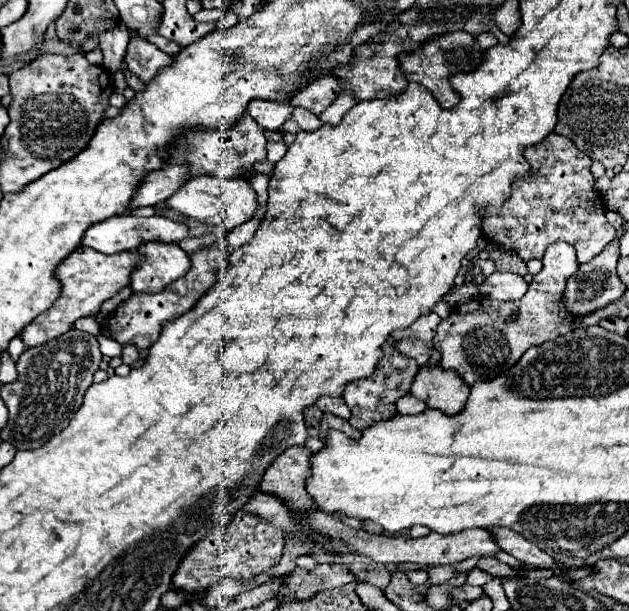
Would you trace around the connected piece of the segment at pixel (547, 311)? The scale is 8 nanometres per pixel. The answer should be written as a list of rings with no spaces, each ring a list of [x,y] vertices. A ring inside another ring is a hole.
[[[553,242],[543,256],[543,270],[533,276],[529,290],[521,300],[499,302],[491,298],[473,298],[439,322],[433,348],[441,352],[439,366],[455,370],[469,386],[479,380],[493,380],[507,372],[531,346],[541,346],[571,332],[575,316],[563,304],[565,282],[579,268],[575,248],[569,242]]]

